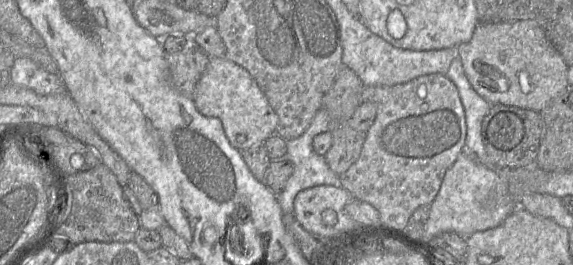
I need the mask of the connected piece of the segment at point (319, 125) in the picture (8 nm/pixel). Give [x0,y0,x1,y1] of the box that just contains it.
[277,107,340,214]

